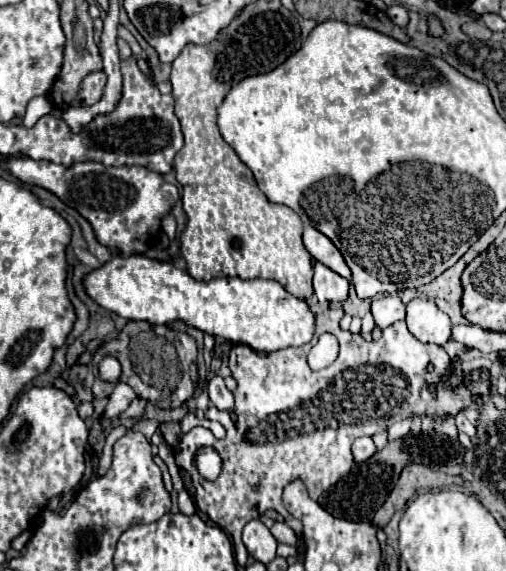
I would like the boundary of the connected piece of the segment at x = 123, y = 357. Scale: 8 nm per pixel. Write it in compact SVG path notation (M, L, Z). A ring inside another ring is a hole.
M131 321L117 339L105 343L99 351L115 351L115 357L121 363L121 377L119 381L127 381L127 385L133 387L135 393L143 393L145 397L155 397L155 401L163 401L163 405L159 409L175 409L181 405L179 397L177 397L177 387L183 381L183 377L187 377L187 381L197 381L197 345L195 341L185 335L185 333L177 333L167 325L151 325L147 321ZM135 371L147 371L151 377L151 385L155 385L155 389L151 385L139 385L139 377L133 373ZM165 393L171 393L171 397L165 397Z

